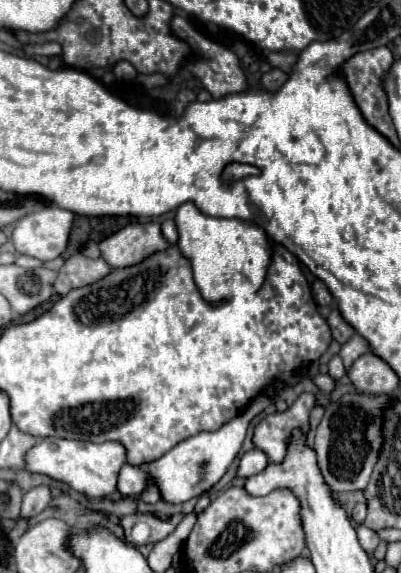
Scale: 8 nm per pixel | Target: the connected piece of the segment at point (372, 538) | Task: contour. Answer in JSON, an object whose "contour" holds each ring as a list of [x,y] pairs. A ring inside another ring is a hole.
{"contour":[[[360,525],[356,531],[358,531],[360,545],[364,547],[364,551],[366,551],[368,555],[372,555],[372,553],[376,551],[378,543],[380,543],[380,537],[378,537],[378,533],[376,533],[376,531],[372,531],[372,529],[368,529],[366,525]]]}

